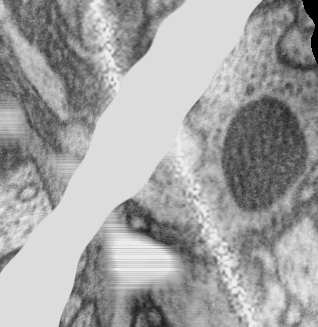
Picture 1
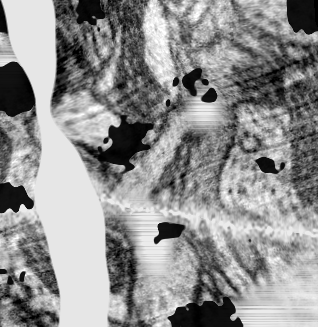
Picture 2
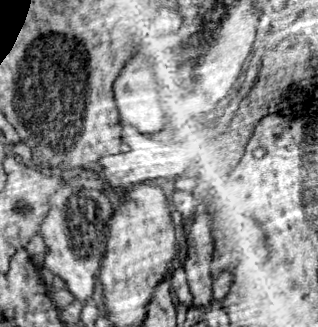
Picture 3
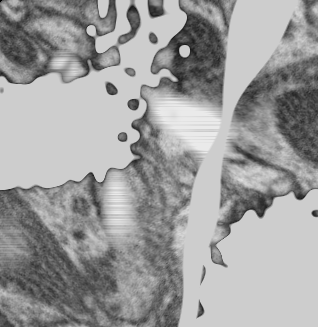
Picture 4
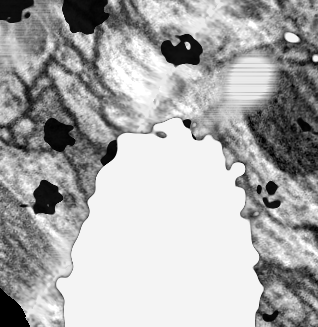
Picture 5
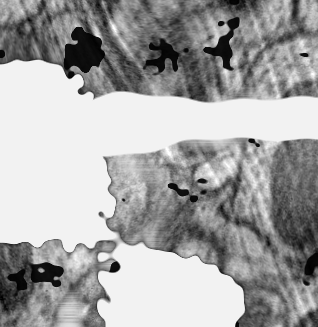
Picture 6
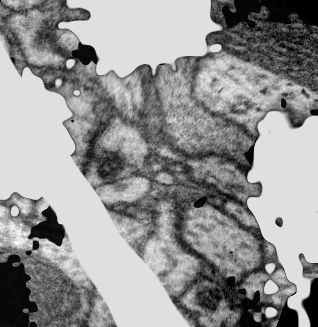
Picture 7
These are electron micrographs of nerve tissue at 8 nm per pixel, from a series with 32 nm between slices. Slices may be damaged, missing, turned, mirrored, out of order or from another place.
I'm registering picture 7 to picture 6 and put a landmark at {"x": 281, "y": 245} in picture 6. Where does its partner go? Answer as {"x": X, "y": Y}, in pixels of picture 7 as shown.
{"x": 85, "y": 303}

